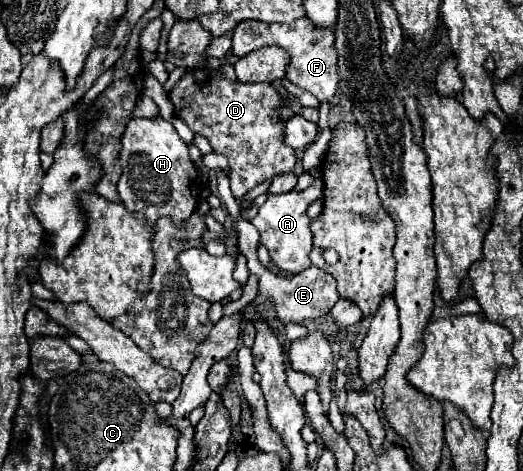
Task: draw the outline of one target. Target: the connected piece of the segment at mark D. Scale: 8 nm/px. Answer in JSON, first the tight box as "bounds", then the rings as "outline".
{"bounds":[168,65,296,201],"outline":[[[202,65],[188,69],[176,83],[168,99],[174,105],[174,115],[202,135],[212,145],[214,153],[226,155],[230,161],[230,189],[240,201],[258,183],[288,173],[296,165],[296,151],[284,143],[284,121],[278,109],[284,105],[280,93],[270,83],[240,83],[224,77],[222,69]]]}

